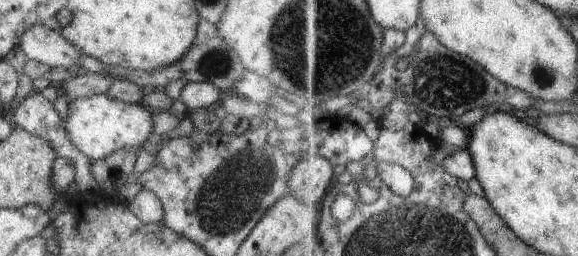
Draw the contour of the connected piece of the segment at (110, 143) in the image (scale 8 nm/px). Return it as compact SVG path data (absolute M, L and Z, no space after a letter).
M105 94L68 101L67 116L63 119L67 138L91 160L105 158L121 148L143 149L153 133L154 112L142 103L127 104Z

